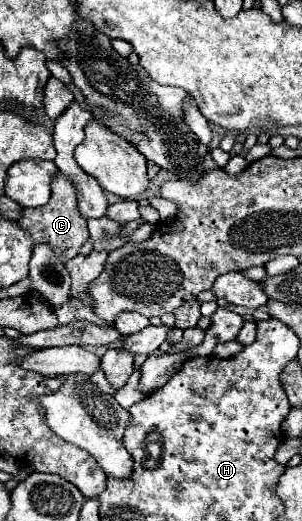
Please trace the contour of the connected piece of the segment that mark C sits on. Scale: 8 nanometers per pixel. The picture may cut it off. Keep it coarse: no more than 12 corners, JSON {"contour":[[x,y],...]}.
{"contour":[[61,171],[51,201],[17,223],[65,261],[89,239],[77,191]]}

